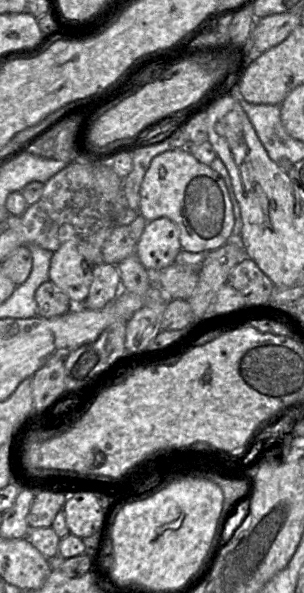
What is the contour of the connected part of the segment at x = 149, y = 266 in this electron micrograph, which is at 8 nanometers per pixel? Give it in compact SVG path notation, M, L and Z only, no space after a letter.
M161 217L147 222L135 254L146 270L163 270L177 261L181 250L179 227Z

